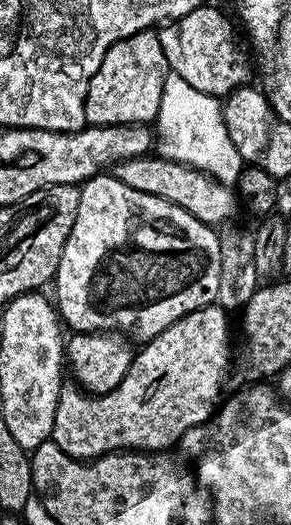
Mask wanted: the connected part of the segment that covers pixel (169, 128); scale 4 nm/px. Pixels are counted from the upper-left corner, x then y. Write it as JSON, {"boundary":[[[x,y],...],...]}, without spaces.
{"boundary":[[[169,73],[165,77],[159,114],[153,120],[153,127],[157,132],[157,151],[162,158],[186,163],[189,167],[198,167],[208,173],[216,170],[215,155],[211,150],[227,138],[223,127],[223,109],[216,96],[201,93],[193,89],[185,77]]]}

